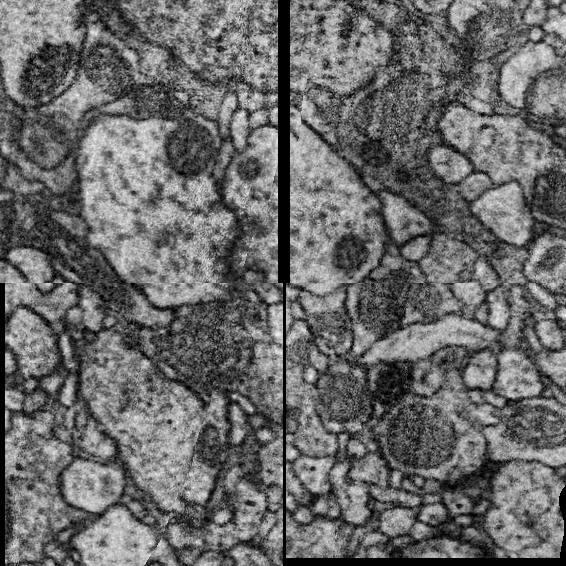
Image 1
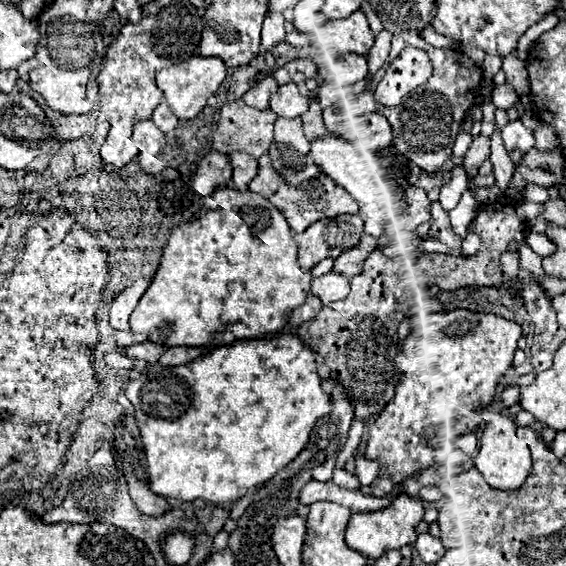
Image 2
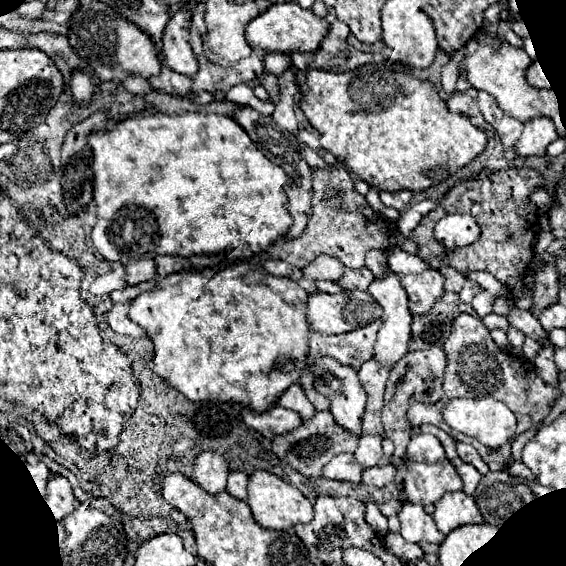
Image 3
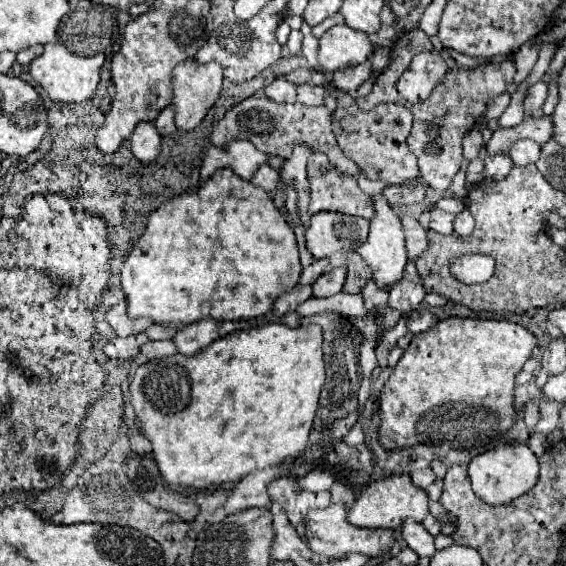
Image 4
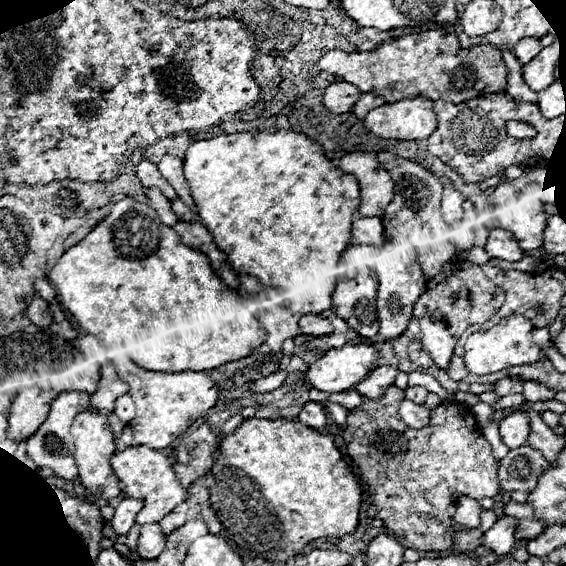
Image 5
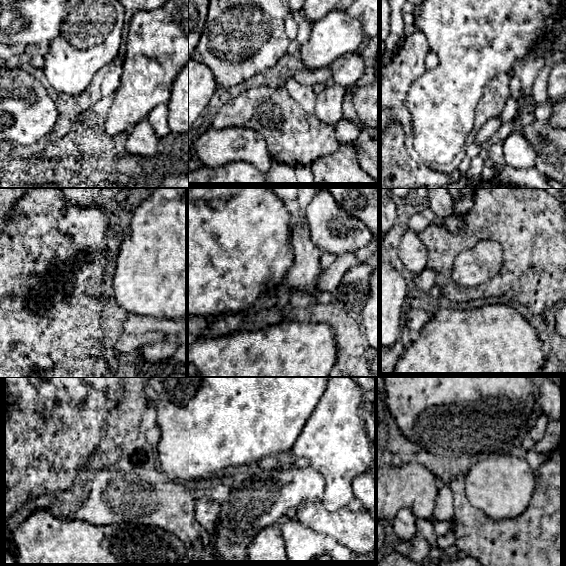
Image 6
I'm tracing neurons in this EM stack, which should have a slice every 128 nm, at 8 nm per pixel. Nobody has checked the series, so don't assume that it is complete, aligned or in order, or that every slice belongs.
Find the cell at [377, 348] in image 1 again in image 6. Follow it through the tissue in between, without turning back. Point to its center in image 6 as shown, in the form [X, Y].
[391, 290]

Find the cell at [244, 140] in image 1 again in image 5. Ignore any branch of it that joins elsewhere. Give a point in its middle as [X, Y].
[162, 207]

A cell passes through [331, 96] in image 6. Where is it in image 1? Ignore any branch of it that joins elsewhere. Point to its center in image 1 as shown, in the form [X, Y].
[465, 288]

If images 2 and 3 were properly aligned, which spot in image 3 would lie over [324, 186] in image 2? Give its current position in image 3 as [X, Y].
[360, 360]

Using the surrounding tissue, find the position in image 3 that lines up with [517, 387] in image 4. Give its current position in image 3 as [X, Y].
[452, 100]

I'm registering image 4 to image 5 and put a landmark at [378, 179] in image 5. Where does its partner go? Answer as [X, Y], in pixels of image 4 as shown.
[235, 147]

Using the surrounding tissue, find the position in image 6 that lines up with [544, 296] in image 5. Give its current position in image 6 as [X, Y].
[418, 61]

